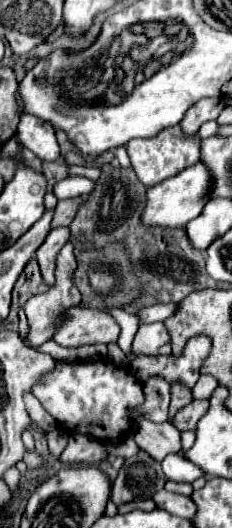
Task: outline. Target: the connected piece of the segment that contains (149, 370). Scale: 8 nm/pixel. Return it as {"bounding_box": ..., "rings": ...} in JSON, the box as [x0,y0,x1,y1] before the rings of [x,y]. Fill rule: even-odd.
{"bounding_box":[130,337,210,389],"rings":[[[194,337],[190,345],[186,345],[186,353],[182,357],[174,355],[136,355],[132,361],[130,373],[146,383],[150,377],[162,377],[166,383],[182,383],[192,389],[198,381],[198,365],[202,365],[202,357],[210,351],[210,341],[206,337]]]}

